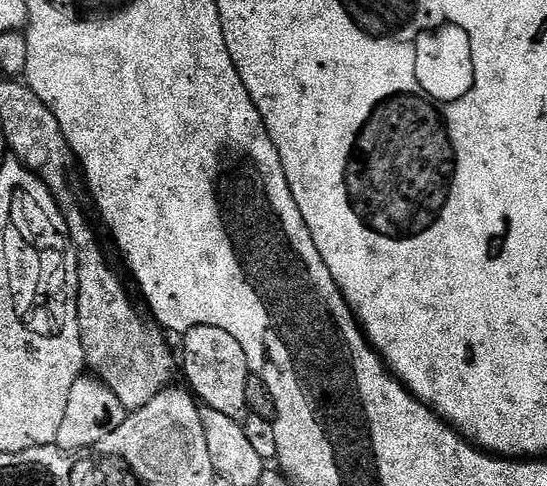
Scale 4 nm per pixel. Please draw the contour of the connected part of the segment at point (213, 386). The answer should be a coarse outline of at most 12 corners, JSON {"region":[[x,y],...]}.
{"region":[[212,325],[181,339],[180,371],[202,407],[239,421],[252,372]]}

